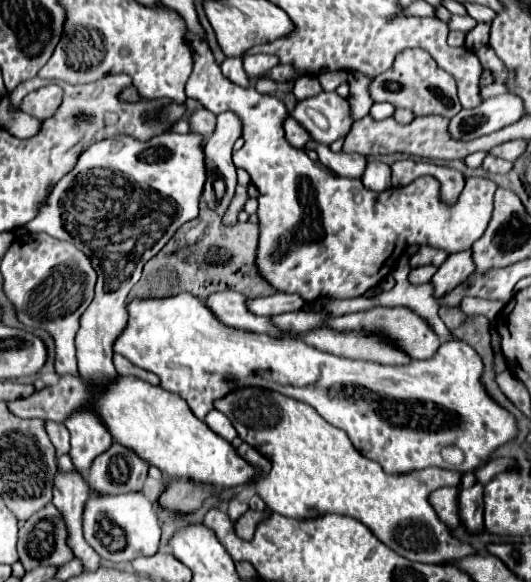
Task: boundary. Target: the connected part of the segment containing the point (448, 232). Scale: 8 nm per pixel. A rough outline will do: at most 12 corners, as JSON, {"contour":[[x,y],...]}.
{"contour":[[186,34],[186,96],[242,120],[258,268],[278,292],[356,298],[410,246],[470,250],[496,184],[372,192],[284,136],[284,102]]}

